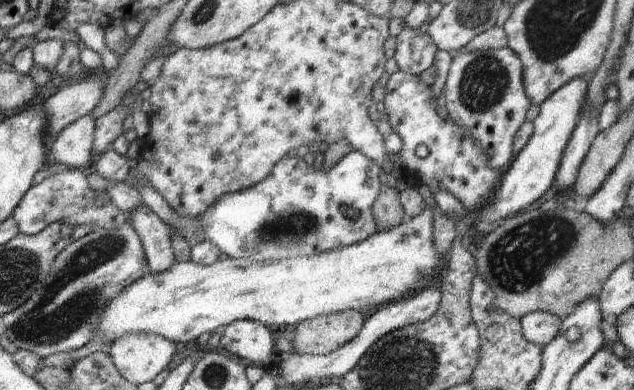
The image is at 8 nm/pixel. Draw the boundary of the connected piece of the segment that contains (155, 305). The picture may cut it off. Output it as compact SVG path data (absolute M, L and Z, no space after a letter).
M427 205L419 216L408 218L393 228L377 231L364 241L292 259L253 262L248 258L228 258L209 266L201 266L191 260L175 262L167 272L156 275L148 273L110 300L95 336L105 334L114 342L124 334L146 332L177 343L194 341L202 333L219 331L223 326L238 320L256 320L269 327L297 325L304 320L344 310L356 310L366 316L388 302L402 300L439 282L443 270L439 271L440 259L445 255L439 254L433 242L432 217L433 210Z

